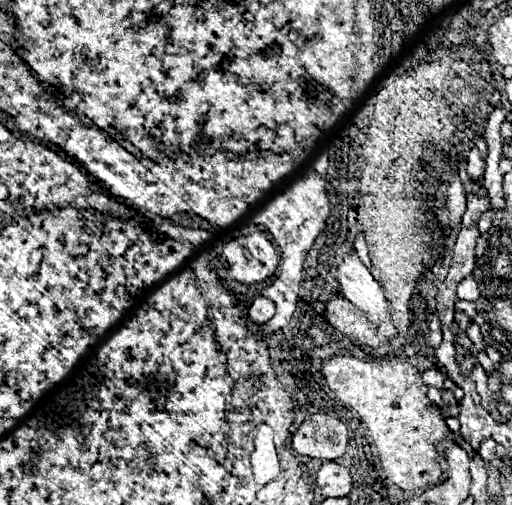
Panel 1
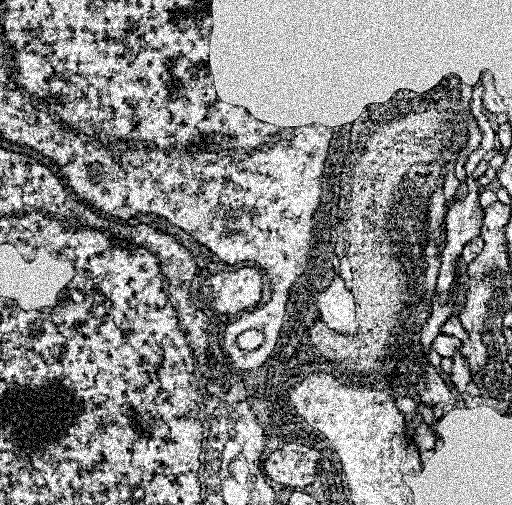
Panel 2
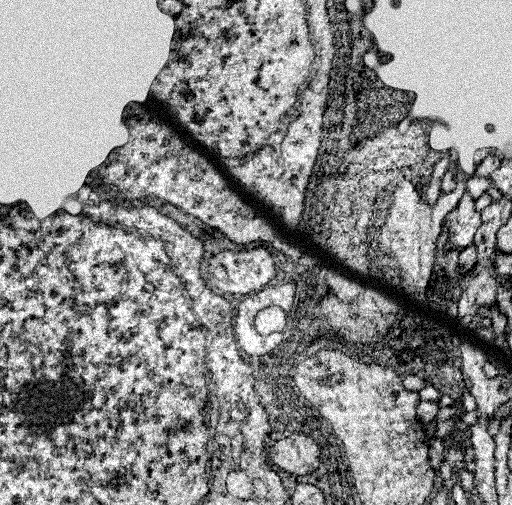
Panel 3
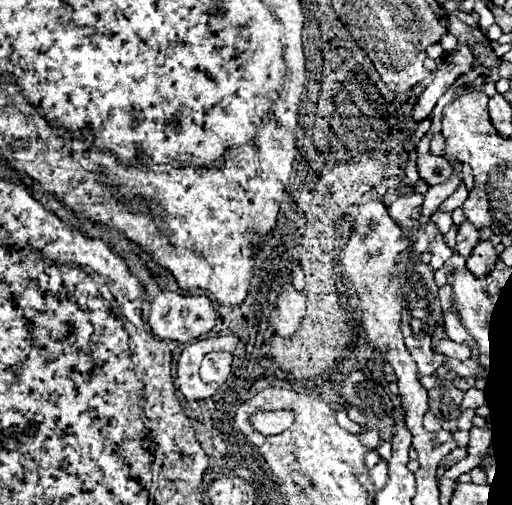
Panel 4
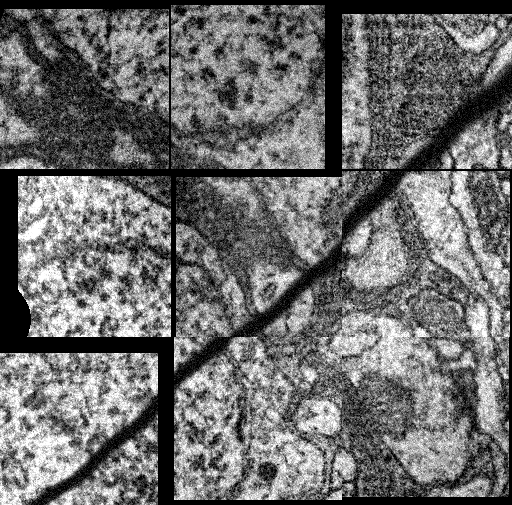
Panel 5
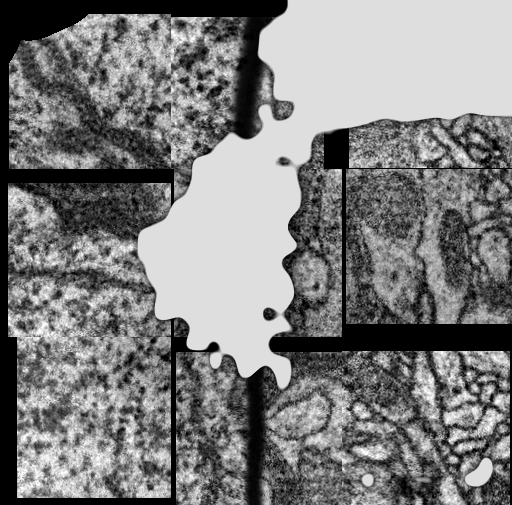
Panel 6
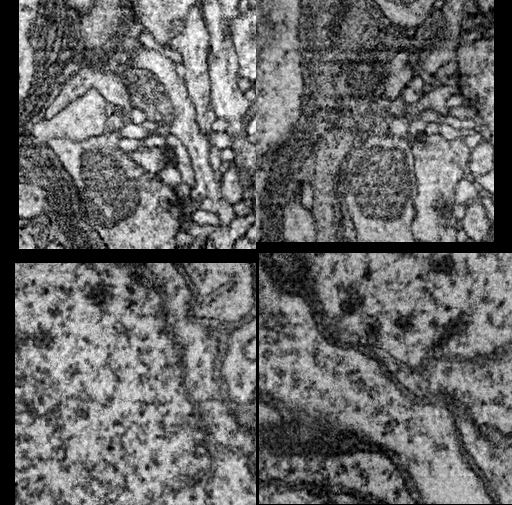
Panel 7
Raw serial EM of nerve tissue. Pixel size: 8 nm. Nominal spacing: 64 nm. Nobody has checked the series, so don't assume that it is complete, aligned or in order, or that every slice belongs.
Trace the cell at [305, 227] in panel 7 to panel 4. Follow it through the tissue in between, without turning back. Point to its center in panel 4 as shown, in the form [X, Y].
[290, 313]

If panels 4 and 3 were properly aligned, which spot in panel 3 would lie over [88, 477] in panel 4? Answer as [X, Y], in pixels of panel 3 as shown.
[143, 442]

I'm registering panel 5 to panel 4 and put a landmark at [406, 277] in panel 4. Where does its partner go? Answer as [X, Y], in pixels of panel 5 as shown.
[470, 193]

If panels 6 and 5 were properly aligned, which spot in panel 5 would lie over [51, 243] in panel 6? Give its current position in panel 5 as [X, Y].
[92, 218]

